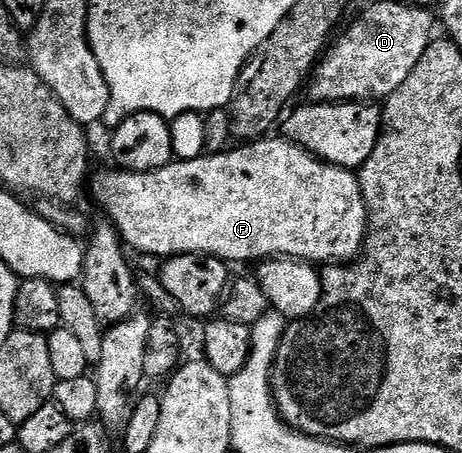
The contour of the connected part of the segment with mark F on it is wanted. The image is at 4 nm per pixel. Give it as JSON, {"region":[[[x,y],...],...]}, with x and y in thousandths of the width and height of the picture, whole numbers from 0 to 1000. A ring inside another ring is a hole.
{"region":[[[593,298],[582,307],[569,307],[565,311],[545,311],[532,318],[526,318],[524,329],[513,329],[513,325],[500,327],[496,333],[485,338],[459,338],[452,342],[439,342],[429,349],[420,349],[413,355],[392,355],[379,353],[374,360],[355,366],[351,373],[340,373],[327,382],[281,382],[273,373],[258,373],[253,369],[238,369],[238,375],[232,382],[212,382],[201,384],[199,397],[193,402],[190,417],[203,424],[203,444],[223,461],[227,477],[234,481],[240,497],[251,501],[251,510],[262,519],[266,534],[284,552],[292,550],[299,558],[318,558],[325,567],[342,567],[340,572],[357,572],[364,567],[379,567],[381,563],[407,563],[409,558],[439,558],[452,567],[474,567],[478,576],[491,581],[504,581],[504,576],[550,576],[548,581],[565,581],[571,576],[582,576],[587,572],[634,572],[641,576],[660,576],[665,581],[755,581],[781,561],[784,545],[792,536],[792,510],[797,503],[797,472],[792,468],[792,450],[788,448],[788,430],[779,422],[779,404],[775,402],[773,389],[755,373],[736,373],[727,364],[710,364],[706,358],[695,355],[690,347],[680,347],[662,329],[654,329],[647,320],[636,320],[632,313],[613,307],[608,300]]]}

